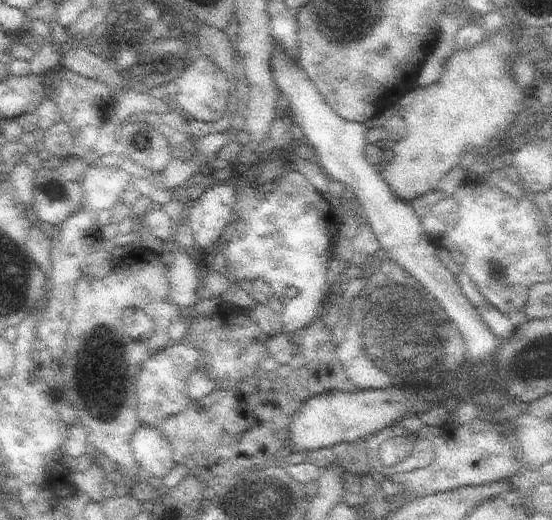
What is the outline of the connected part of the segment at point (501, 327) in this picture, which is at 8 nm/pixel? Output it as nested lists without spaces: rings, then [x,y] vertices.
[[[462,270],[460,274],[456,274],[456,282],[458,282],[462,294],[468,298],[468,302],[470,302],[470,304],[476,308],[476,312],[482,316],[482,320],[486,322],[486,326],[490,328],[490,332],[492,332],[500,342],[504,342],[504,340],[516,330],[516,326],[512,326],[510,320],[508,320],[508,316],[502,314],[498,308],[494,308],[494,306],[478,292],[476,284],[472,282],[472,278],[470,278],[464,270]]]

